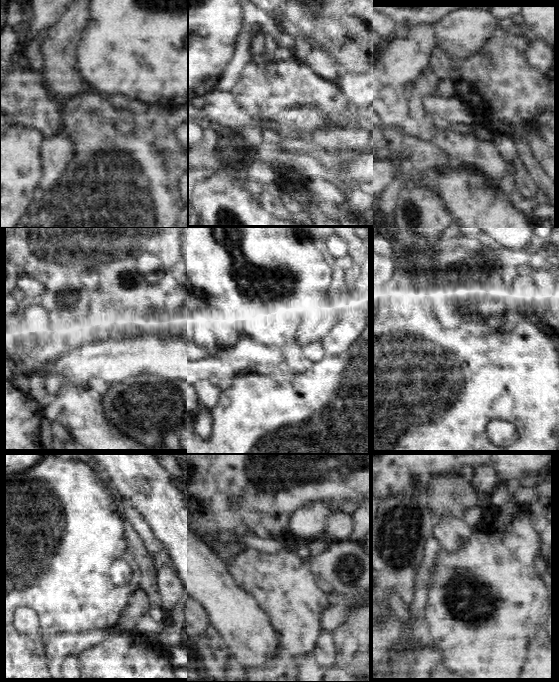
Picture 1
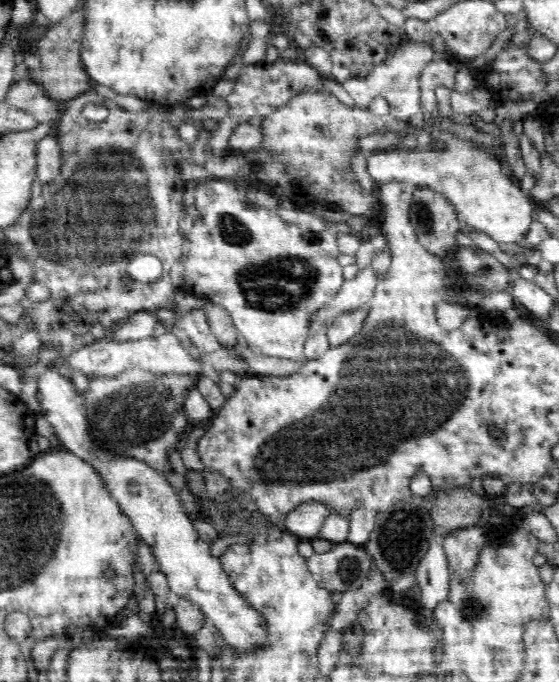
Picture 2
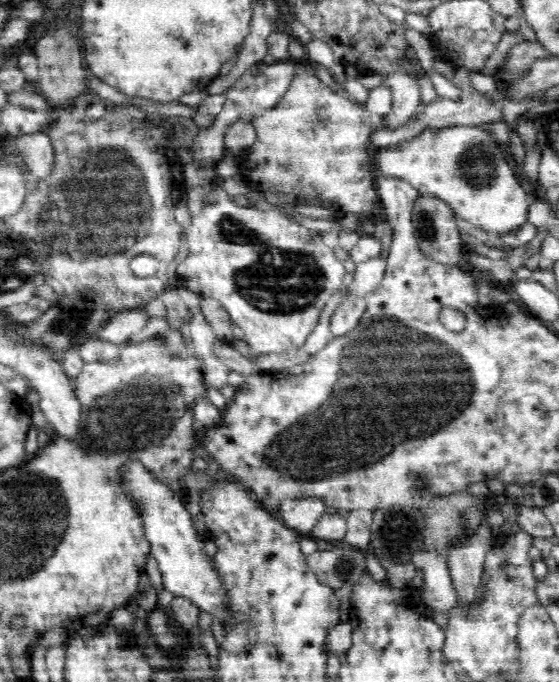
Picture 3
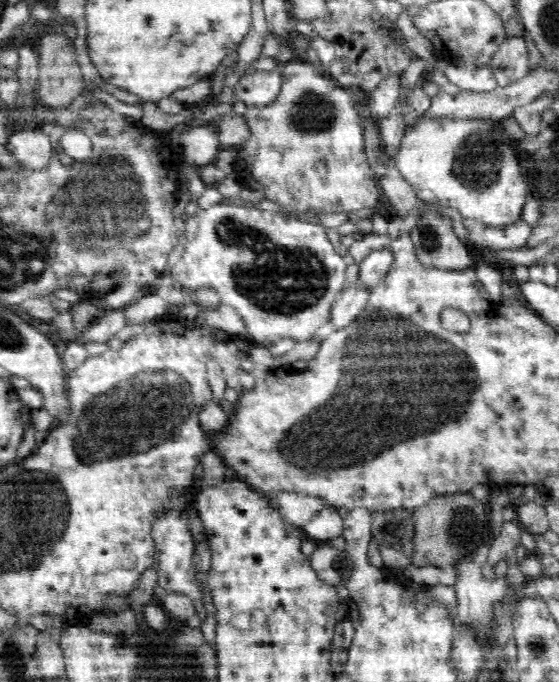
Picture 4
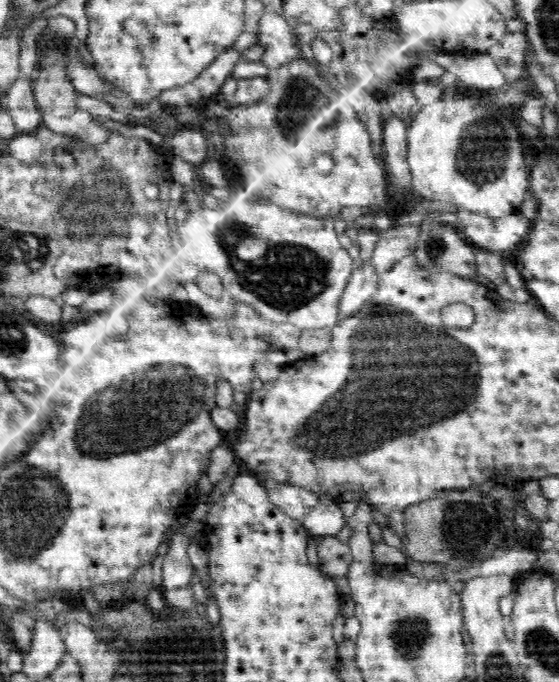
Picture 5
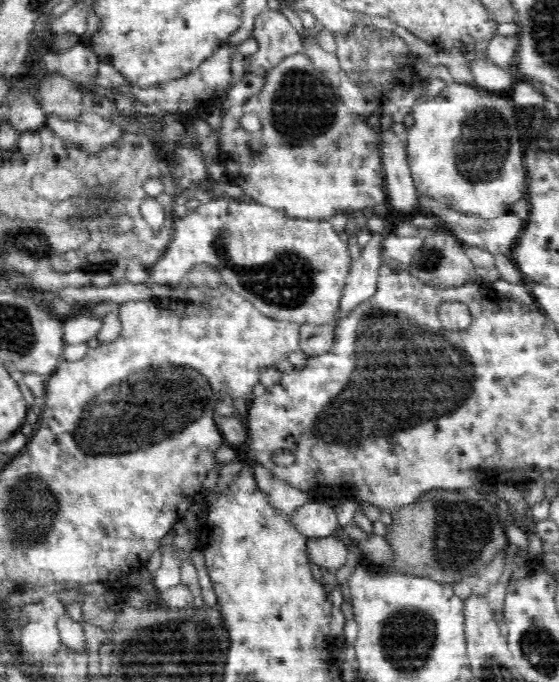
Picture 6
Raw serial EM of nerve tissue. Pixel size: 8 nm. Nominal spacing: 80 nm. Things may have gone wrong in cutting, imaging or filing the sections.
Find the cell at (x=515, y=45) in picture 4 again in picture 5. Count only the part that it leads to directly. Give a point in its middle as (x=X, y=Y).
(x=508, y=54)

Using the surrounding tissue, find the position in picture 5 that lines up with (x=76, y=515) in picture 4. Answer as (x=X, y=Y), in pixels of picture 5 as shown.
(x=79, y=512)

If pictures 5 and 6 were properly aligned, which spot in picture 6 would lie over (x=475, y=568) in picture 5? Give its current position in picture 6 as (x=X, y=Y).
(x=472, y=571)

